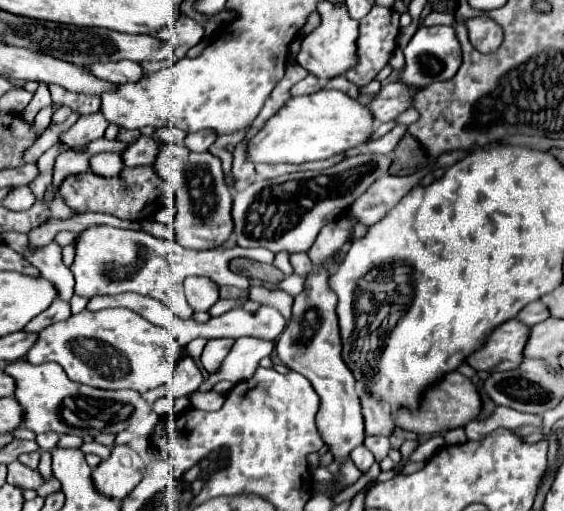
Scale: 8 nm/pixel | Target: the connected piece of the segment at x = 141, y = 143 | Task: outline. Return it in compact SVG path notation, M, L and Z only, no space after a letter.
M140 137L138 141L134 141L124 153L122 153L122 161L126 167L136 167L136 165L152 165L156 153L158 153L160 143L150 139L150 137Z

